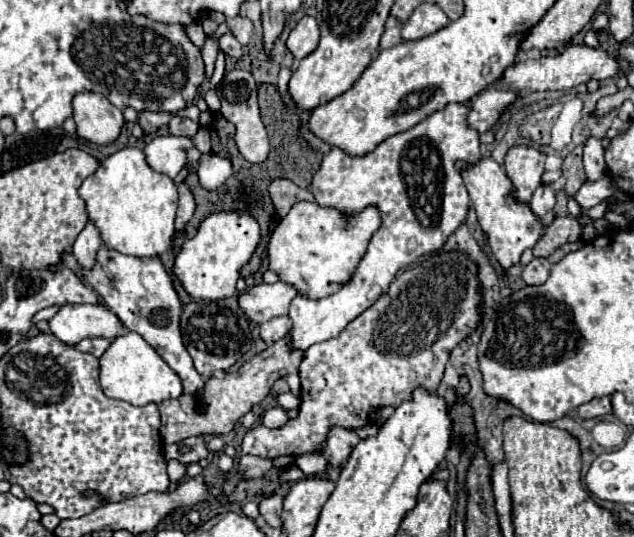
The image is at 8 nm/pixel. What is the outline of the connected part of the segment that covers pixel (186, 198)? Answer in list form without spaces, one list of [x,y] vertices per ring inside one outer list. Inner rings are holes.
[[[185,182],[177,184],[177,190],[179,190],[179,208],[177,208],[175,228],[177,228],[177,230],[185,230],[185,224],[187,224],[187,222],[189,222],[189,218],[193,216],[195,200],[193,200],[193,194],[191,194],[191,190],[187,188],[187,184],[185,184]]]

